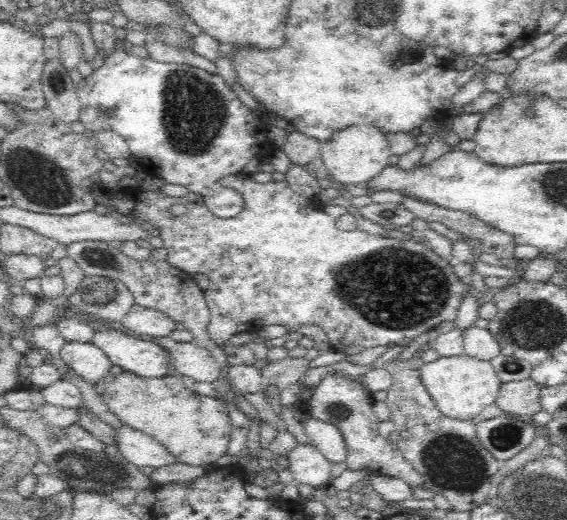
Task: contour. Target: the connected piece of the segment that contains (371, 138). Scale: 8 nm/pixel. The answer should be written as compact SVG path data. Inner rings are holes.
M348 125L340 131L336 131L330 139L321 146L321 158L328 172L328 178L332 180L334 186L341 187L343 183L349 184L355 191L360 190L360 186L370 179L374 179L385 167L390 164L391 152L386 133L382 133L375 125Z

